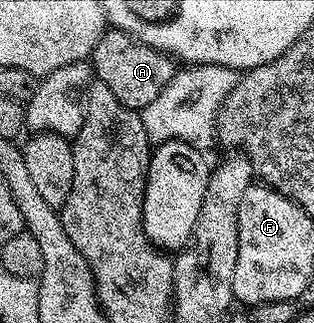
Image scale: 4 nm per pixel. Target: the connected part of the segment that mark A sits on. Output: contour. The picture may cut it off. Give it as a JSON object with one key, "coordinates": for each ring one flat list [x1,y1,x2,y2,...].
{"coordinates":[[108,29,103,34,101,41,93,49,89,62,98,82,112,87,117,93,117,101,136,109,149,105,149,101,153,101,157,93,161,93,165,85,169,85,177,70,176,60,170,55,145,45,129,33,114,29]]}

